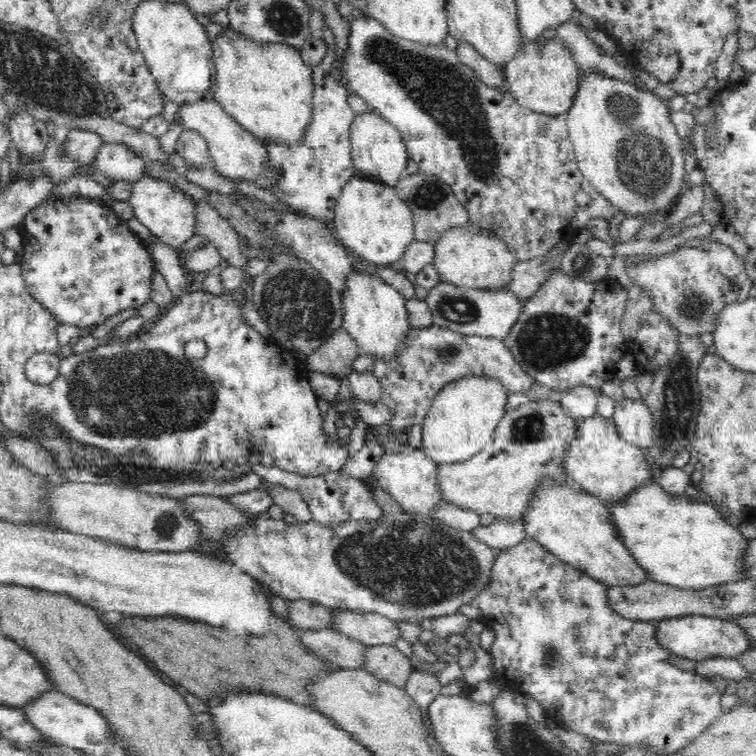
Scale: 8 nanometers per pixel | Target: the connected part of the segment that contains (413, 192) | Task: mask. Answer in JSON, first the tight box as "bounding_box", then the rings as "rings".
{"bounding_box":[394,172,470,245],"rings":[[[422,172],[406,174],[394,189],[414,215],[414,240],[416,241],[435,245],[442,238],[444,232],[470,223],[470,213],[460,203],[450,184],[436,175]]]}

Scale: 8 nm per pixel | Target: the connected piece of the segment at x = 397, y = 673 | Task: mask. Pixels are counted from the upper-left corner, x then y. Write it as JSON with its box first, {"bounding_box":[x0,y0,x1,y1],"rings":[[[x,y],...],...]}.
{"bounding_box":[364,645,414,688],"rings":[[[395,645],[368,646],[364,670],[376,678],[403,688],[414,672],[410,657],[404,655]]]}

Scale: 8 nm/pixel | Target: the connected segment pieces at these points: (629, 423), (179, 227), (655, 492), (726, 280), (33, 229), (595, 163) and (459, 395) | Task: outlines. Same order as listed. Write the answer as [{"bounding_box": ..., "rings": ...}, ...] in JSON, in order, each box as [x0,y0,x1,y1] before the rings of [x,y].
[{"bounding_box":[614,398,654,448],"rings":[[[622,398],[616,402],[614,423],[622,440],[640,448],[652,448],[654,444],[654,413],[642,400]]]},{"bounding_box":[128,176,198,252],"rings":[[[144,176],[138,182],[134,182],[134,192],[128,204],[132,206],[134,216],[144,224],[150,232],[162,244],[166,244],[172,250],[179,252],[182,246],[192,240],[198,234],[198,203],[188,193],[176,188],[166,180]]]},{"bounding_box":[610,482,751,590],"rings":[[[654,482],[635,491],[626,503],[611,505],[610,511],[626,547],[648,571],[650,580],[700,590],[749,579],[746,552],[751,541],[738,526],[728,524],[726,515],[706,499],[672,496]]]},{"bounding_box":[625,235,754,336],"rings":[[[711,235],[694,246],[682,246],[676,252],[661,255],[632,262],[625,271],[633,282],[649,293],[653,310],[679,336],[713,334],[724,308],[732,302],[744,302],[754,285],[745,267],[745,258]]]},{"bounding_box":[17,195,157,334],"rings":[[[90,195],[62,197],[55,201],[46,201],[33,208],[25,216],[25,220],[20,224],[19,229],[21,229],[23,251],[19,255],[17,262],[21,266],[26,289],[54,315],[54,318],[58,320],[58,324],[69,324],[89,334],[92,330],[96,330],[96,326],[106,322],[108,318],[112,318],[112,316],[116,316],[116,314],[120,314],[120,312],[124,312],[129,308],[138,309],[152,299],[152,278],[157,272],[154,258],[150,253],[150,249],[146,247],[146,242],[134,233],[127,220],[122,220],[122,218],[118,218],[114,214],[111,206],[100,203],[100,201],[94,201]]]},{"bounding_box":[566,74,689,224],"rings":[[[588,74],[586,78],[580,78],[580,90],[566,117],[576,160],[584,177],[610,204],[625,214],[625,218],[638,218],[646,224],[667,223],[670,212],[675,210],[678,196],[689,187],[686,182],[686,152],[671,118],[668,108],[657,96],[642,92],[633,84],[601,74]]]},{"bounding_box":[422,375,508,465],"rings":[[[468,375],[450,381],[434,397],[422,422],[423,450],[440,465],[469,460],[493,442],[496,428],[507,413],[508,387],[490,375]]]}]

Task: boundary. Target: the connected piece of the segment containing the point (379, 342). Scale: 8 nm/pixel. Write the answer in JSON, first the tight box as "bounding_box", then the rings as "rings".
{"bounding_box":[341,270,410,362],"rings":[[[355,270],[348,274],[348,290],[341,298],[343,327],[359,346],[360,353],[369,354],[383,362],[398,362],[400,352],[406,350],[410,330],[410,315],[406,308],[407,300],[393,287],[379,278],[361,275]]]}

